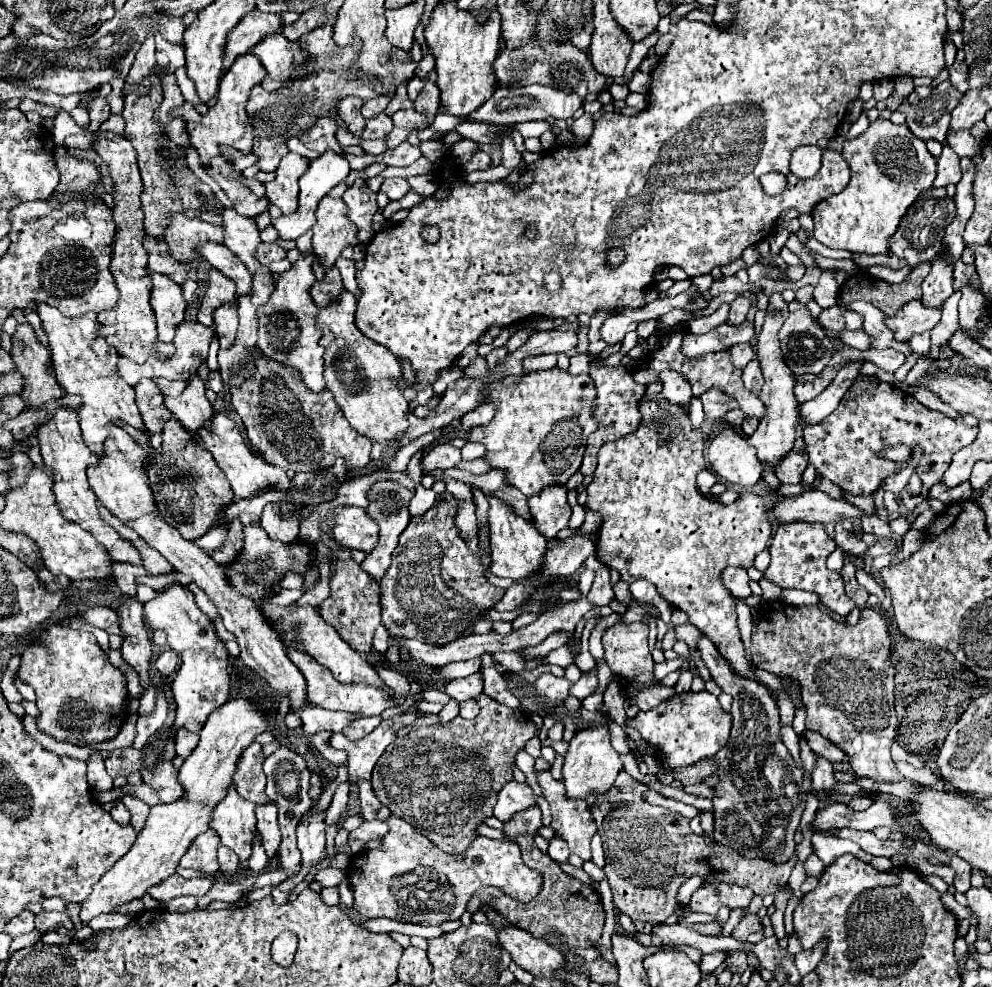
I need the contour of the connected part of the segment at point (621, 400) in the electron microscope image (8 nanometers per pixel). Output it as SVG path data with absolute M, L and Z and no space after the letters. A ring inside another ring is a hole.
M598 309L592 319L590 319L590 331L588 331L588 339L590 339L590 347L588 347L588 353L590 355L590 377L594 379L594 385L598 389L598 399L596 399L596 407L594 407L594 415L598 419L598 431L592 433L588 437L588 443L586 443L586 453L584 453L584 461L580 465L580 473L586 477L590 473L596 471L596 453L598 449L606 443L606 441L614 441L614 439L620 439L628 433L632 433L636 427L638 427L638 421L642 419L640 417L640 411L638 411L638 401L642 399L646 387L644 385L638 385L632 375L628 373L626 367L622 365L616 365L616 367L608 367L608 365L602 365L598 353L602 353L606 347L605 342L600 337L600 327L602 327L606 317L610 315L610 311L606 309Z

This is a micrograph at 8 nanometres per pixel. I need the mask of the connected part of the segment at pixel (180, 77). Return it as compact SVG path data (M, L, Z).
M180 67L174 74L185 101L191 102L200 115L205 115L208 111L208 106L197 96L193 81L187 77L186 67Z

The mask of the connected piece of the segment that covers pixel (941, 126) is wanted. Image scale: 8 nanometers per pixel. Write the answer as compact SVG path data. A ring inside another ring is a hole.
M944 81L936 85L932 93L926 99L922 99L918 105L902 101L898 111L906 115L906 125L916 137L924 141L936 139L944 143L950 127L950 113L960 99L962 93L950 81Z

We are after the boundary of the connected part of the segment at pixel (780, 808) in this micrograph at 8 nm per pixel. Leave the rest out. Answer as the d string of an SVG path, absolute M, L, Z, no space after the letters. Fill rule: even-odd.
M706 635L700 637L698 651L714 683L724 693L730 693L734 697L730 711L732 731L728 737L728 745L720 749L714 757L706 757L688 767L678 767L674 769L674 777L680 779L684 785L698 785L704 783L708 777L718 777L718 783L712 787L712 837L746 857L760 857L774 863L784 863L790 859L796 847L794 833L800 825L806 793L802 787L802 769L796 765L794 757L780 737L780 715L776 699L772 691L762 683L736 673ZM784 835L786 843L778 843Z

